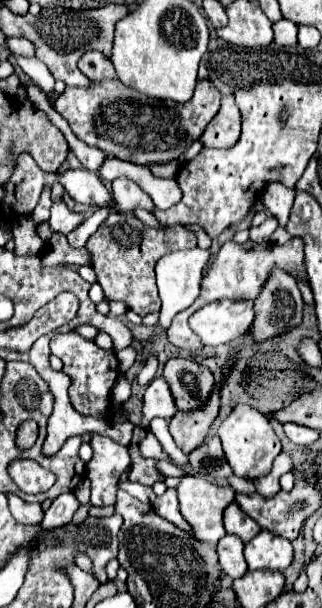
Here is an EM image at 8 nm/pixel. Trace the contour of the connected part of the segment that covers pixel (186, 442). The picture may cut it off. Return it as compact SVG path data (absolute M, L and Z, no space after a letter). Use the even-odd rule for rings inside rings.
M231 354L227 358L227 364L223 366L223 372L221 372L221 382L217 382L215 388L211 390L211 400L207 400L207 408L197 408L195 412L177 412L171 418L169 432L175 438L175 444L185 454L191 454L191 450L195 450L199 444L203 444L213 420L219 414L219 406L221 406L219 392L233 366L235 366L235 354Z

